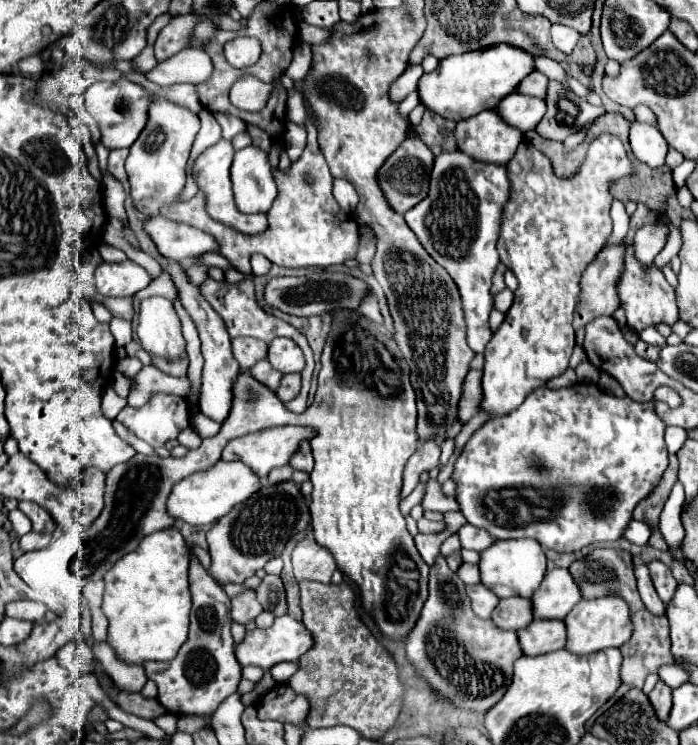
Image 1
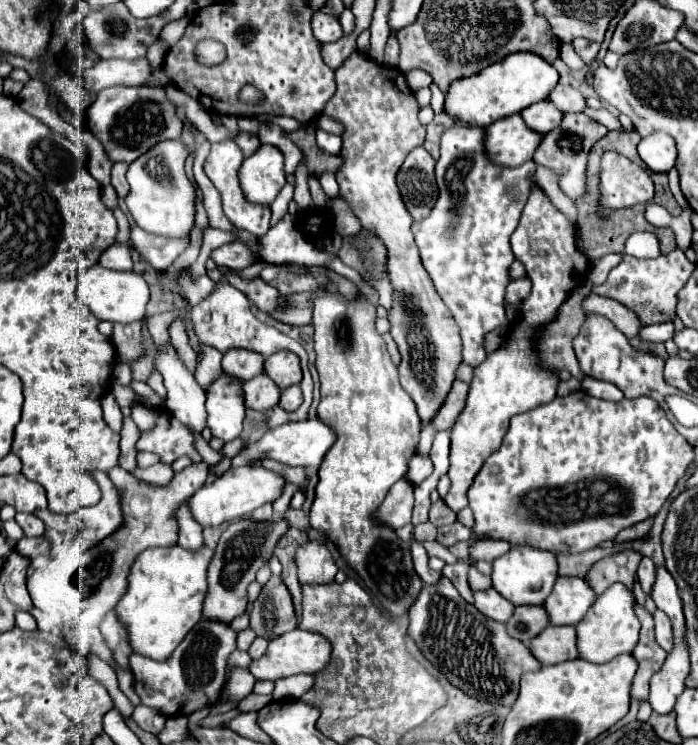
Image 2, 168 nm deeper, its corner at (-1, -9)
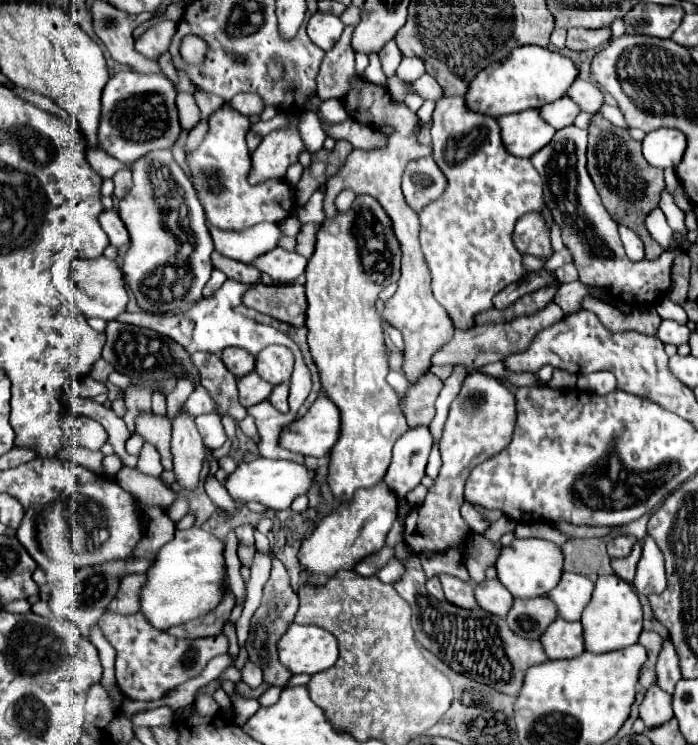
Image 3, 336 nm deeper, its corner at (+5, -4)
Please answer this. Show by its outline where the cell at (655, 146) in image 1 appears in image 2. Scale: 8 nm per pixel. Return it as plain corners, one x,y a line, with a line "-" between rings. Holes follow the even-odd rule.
654,132
638,144
638,154
652,172
668,172
676,160
676,144
664,132

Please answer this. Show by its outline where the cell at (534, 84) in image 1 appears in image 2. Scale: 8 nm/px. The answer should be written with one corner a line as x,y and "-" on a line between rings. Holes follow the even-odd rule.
554,86
554,90
550,92
548,102
552,102
554,106
558,106
558,110
562,112
582,112
586,106
586,100
582,98
582,94
570,86

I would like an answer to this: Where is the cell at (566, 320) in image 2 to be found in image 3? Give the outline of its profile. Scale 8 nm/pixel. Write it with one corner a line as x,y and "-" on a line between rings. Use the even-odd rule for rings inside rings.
548,303
542,311
528,315
528,317
518,317
510,323
498,323
498,325
474,325
472,329
460,331
456,329
454,337
442,345
436,355
432,355
432,365
464,365
468,369
476,369
494,361
504,361
504,357
508,357
510,353
518,353
518,351
526,351
528,343
532,343
536,331
560,321
560,317
564,317
564,311
560,307
554,307
552,303

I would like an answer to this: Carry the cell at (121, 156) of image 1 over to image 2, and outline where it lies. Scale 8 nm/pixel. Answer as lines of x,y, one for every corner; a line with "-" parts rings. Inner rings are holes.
116,162
112,166
112,186
116,188
120,200
126,198
128,194
128,182
126,182
126,170
128,170
128,164
126,162

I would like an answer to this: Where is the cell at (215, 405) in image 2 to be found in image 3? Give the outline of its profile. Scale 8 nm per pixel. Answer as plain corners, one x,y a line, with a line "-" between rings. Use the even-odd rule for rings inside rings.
214,413
200,415
194,421
196,421
196,427
198,427
200,435
202,435
202,441
204,441
206,449
216,451
226,443
226,433
224,433
222,421
220,421
218,415
214,415

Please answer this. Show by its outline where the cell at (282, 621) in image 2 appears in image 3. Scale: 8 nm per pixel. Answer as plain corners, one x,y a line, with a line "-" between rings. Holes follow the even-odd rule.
274,559
272,561
272,573
268,583
264,585
264,595
262,595
262,603
256,609
252,621
250,621
250,637
246,641
246,649
250,659
254,661
254,665
258,665
264,673
264,681
268,685
276,685
276,687
286,687
292,673
278,661
278,641
280,637
288,631
288,627
294,621
294,615
298,611
298,595
296,591
290,587
290,577
282,565
282,561

